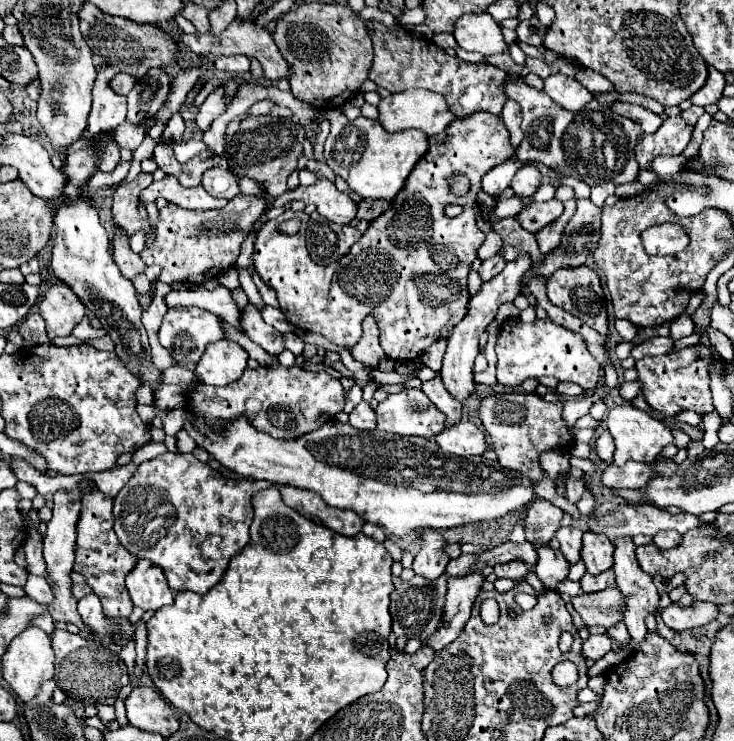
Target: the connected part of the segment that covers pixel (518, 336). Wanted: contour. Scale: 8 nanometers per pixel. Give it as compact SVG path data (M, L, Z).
M520 319L507 320L501 325L497 351L497 379L505 387L519 387L527 377L551 375L559 381L573 381L583 387L583 391L593 391L599 381L601 365L587 351L587 345L579 333L573 333L553 321L525 323Z

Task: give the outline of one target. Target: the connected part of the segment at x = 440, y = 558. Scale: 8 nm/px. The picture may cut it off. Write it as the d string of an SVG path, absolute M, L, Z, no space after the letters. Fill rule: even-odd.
M431 529L421 531L421 537L423 537L423 547L415 555L411 569L419 577L425 577L427 581L435 581L439 575L443 575L443 571L449 563L449 557L443 551L443 547L447 547L447 543L441 539L441 535L437 531L431 531Z

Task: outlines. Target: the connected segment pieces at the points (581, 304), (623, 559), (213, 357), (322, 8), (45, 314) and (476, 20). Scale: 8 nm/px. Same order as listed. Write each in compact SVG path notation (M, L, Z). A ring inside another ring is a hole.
M575 267L575 269L567 269L567 271L557 271L555 279L551 279L551 283L547 283L547 297L553 305L565 309L567 313L575 315L577 319L581 319L585 325L589 325L591 329L595 329L597 333L601 333L603 337L607 335L607 309L605 309L605 297L603 297L603 289L599 283L599 275L589 269L589 267Z
M615 539L615 565L613 565L615 577L617 577L617 589L625 595L625 607L623 607L623 621L629 629L631 635L631 647L635 649L639 641L643 641L643 637L647 635L647 627L645 627L645 615L653 613L657 603L659 603L659 595L655 589L655 583L651 577L647 577L641 567L637 565L635 559L635 545L631 539Z
M227 339L211 343L197 363L195 375L201 383L213 387L227 387L237 381L247 367L247 351Z
M339 1L301 3L277 19L273 35L287 63L295 67L295 75L289 81L291 93L317 109L345 105L369 75L373 43L367 35L365 21L349 5L341 5Z
M53 285L43 295L39 305L41 317L47 323L47 335L51 340L55 337L71 335L71 329L83 319L85 307L79 303L79 297L67 285Z
M463 15L455 23L455 41L465 51L479 51L483 55L495 55L507 51L501 27L489 15Z

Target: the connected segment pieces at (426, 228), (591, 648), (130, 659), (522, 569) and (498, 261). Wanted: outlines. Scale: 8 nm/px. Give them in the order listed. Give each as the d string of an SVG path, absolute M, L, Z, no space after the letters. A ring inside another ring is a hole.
M475 113L467 119L455 119L451 125L443 131L443 135L435 135L429 139L431 151L419 161L419 167L409 175L407 187L403 187L403 193L399 193L391 207L371 221L365 235L351 247L351 251L345 255L345 259L335 261L331 265L317 265L307 255L303 229L297 235L283 235L277 231L277 225L299 217L301 223L309 221L307 213L295 213L287 209L277 219L267 221L255 239L253 249L253 267L257 275L277 293L279 309L287 317L287 321L303 331L315 331L333 341L335 345L343 349L353 349L361 331L361 321L367 315L373 315L379 325L379 341L387 357L395 361L413 361L423 351L437 341L439 337L447 335L451 329L451 323L459 323L463 315L467 313L469 293L467 293L467 275L469 267L475 261L475 253L479 245L485 241L485 233L479 231L475 223L475 197L481 189L481 177L493 169L495 165L507 161L513 155L513 147L509 145L509 131L503 125L503 119L491 113ZM453 175L465 175L471 183L471 189L463 197L455 197L455 193L449 187L449 179ZM445 205L461 205L463 213L457 217L445 215Z
M589 635L585 641L583 641L583 647L581 647L581 653L585 659L601 659L607 651L611 649L611 639L607 635Z
M129 639L129 645L123 647L121 659L123 659L123 663L127 665L127 671L129 671L129 677L131 677L131 675L133 675L131 671L135 669L135 641L133 641L133 639Z
M511 561L511 563L503 563L503 565L495 565L495 575L497 577L505 577L505 579L521 579L527 571L529 565L523 561Z
M493 255L493 257L489 257L487 261L483 261L483 265L481 265L481 269L479 269L481 281L489 281L489 279L493 279L495 275L499 275L499 273L503 271L505 263L507 263L507 261L505 261L501 255Z

